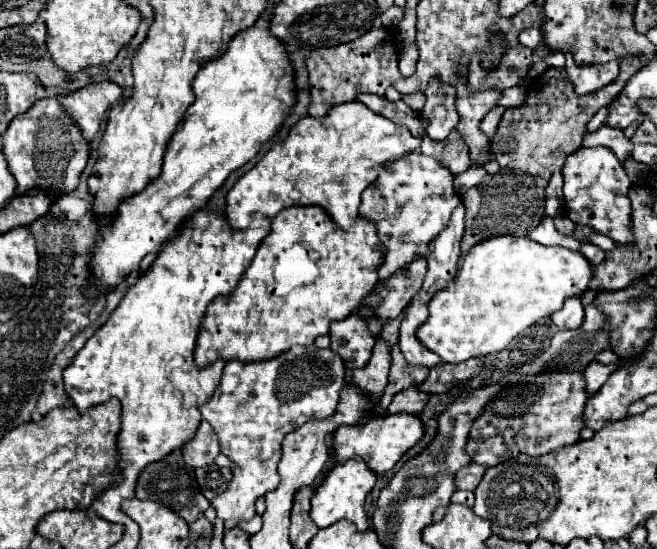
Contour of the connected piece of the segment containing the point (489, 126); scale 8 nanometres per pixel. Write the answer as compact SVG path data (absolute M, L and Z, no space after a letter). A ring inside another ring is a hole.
M497 105L497 107L493 107L493 109L483 117L483 121L479 123L479 129L481 129L485 135L489 135L490 140L493 139L493 135L497 133L497 125L499 125L503 113L505 113L505 107Z

